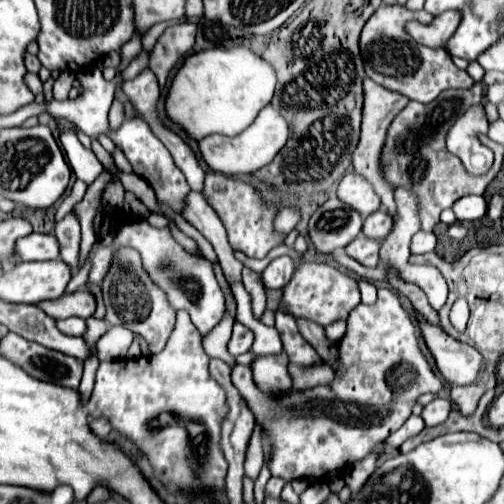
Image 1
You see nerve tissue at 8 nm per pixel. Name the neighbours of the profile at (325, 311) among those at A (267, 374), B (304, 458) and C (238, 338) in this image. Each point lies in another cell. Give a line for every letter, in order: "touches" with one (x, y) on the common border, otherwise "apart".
A: apart
B: touches (352, 310)
C: apart

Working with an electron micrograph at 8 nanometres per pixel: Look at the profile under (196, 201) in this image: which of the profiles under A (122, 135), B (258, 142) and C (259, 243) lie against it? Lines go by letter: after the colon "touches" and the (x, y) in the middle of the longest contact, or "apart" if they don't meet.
A: touches (184, 201)
B: apart
C: touches (220, 221)

